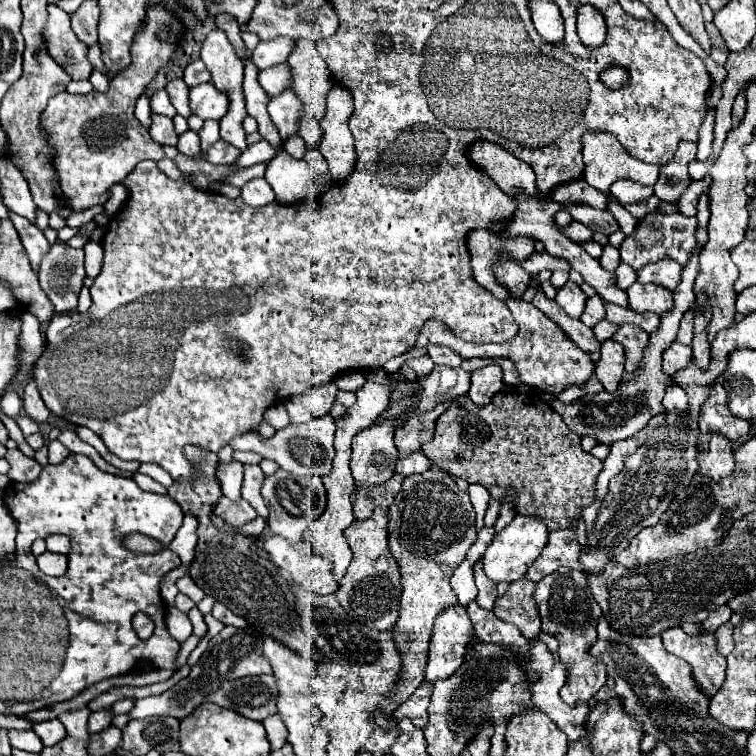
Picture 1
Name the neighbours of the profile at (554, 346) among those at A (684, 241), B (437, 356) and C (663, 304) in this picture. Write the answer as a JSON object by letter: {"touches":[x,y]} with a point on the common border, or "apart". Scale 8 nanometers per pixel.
{"A":"apart","B":{"touches":[448,347]},"C":"apart"}

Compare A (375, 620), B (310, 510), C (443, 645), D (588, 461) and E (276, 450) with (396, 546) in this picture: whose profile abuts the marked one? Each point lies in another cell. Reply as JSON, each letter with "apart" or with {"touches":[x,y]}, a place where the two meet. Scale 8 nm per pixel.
{"A":{"touches":[397,566]},"B":"apart","C":{"touches":[430,636]},"D":{"touches":[443,471]},"E":"apart"}

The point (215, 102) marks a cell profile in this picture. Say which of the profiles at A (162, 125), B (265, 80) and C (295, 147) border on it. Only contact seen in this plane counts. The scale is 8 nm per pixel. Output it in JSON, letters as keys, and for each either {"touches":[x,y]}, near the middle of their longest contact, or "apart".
{"A":"apart","B":"apart","C":"apart"}

